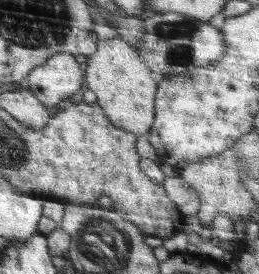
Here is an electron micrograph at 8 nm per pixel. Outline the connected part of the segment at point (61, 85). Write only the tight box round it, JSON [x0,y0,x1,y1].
[28,53,87,110]

